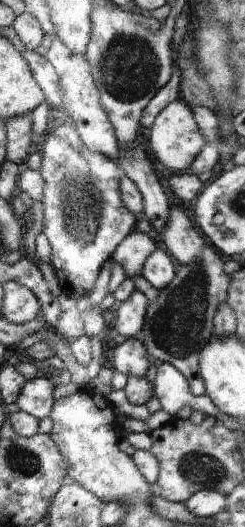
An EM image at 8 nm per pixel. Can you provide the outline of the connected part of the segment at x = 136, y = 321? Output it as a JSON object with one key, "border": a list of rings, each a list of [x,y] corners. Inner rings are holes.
{"border":[[[136,289],[128,300],[120,304],[120,308],[116,312],[113,331],[126,339],[135,338],[145,324],[149,303],[146,296]]]}

